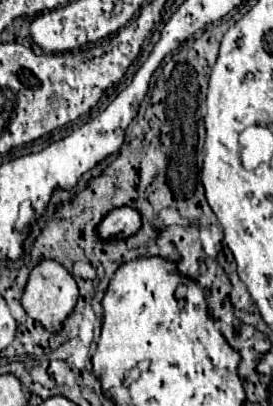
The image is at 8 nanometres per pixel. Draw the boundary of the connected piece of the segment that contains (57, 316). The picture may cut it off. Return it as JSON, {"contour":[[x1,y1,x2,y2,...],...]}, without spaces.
{"contour":[[41,261,29,275,21,303,23,303,25,313,31,319,41,323,47,331,57,333,63,327,65,319,73,313,77,297,79,297,79,289,77,289,77,283,71,277,71,273,57,261]]}

